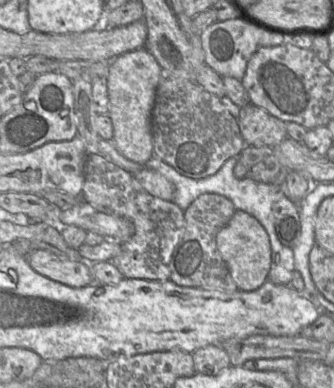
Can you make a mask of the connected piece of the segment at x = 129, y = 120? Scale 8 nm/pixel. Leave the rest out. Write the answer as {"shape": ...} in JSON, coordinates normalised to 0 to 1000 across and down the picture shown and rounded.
{"shape":[[[434,124],[371,137],[329,160],[320,198],[326,291],[341,348],[335,369],[389,415],[431,423],[458,405],[455,286],[485,175]]]}

